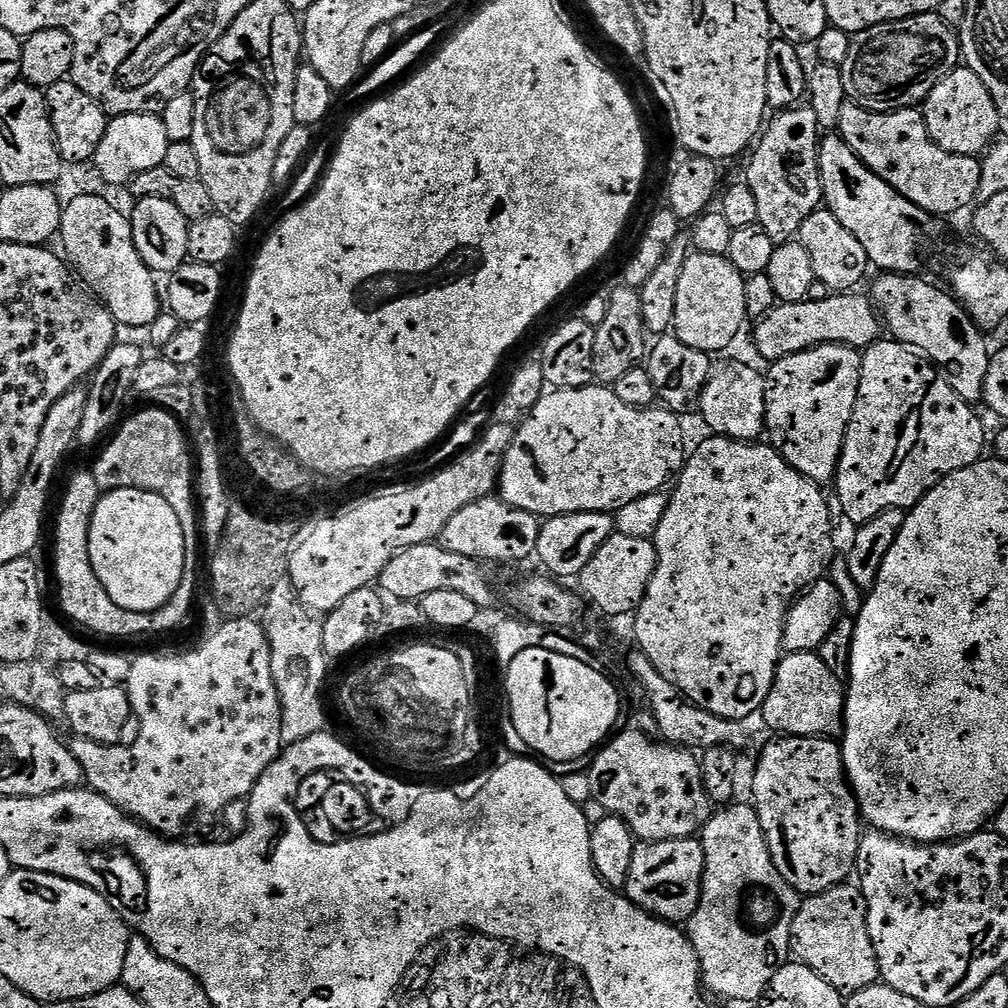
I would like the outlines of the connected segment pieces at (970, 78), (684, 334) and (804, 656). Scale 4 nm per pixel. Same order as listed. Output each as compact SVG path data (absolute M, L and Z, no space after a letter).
M966 66L956 67L938 82L938 86L934 86L934 90L930 90L922 105L922 115L930 138L950 154L979 157L1000 132L1000 115L990 90L982 78Z
M693 251L682 266L682 278L678 278L678 302L674 310L674 334L686 346L717 354L736 340L744 320L749 319L746 308L745 277L729 260L714 254Z
M790 652L776 666L774 686L766 698L762 709L764 724L772 734L780 736L827 736L836 738L844 730L844 698L845 685L834 674L830 674L830 666L822 662L816 652Z

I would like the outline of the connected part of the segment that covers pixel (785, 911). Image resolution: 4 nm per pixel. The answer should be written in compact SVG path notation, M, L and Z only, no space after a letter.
M733 802L713 811L712 817L703 826L706 866L702 898L698 902L698 910L694 910L691 920L687 921L686 935L700 958L703 987L713 997L759 1001L774 979L774 974L778 974L780 967L789 963L793 955L792 931L802 896L794 885L778 874L755 807L748 802L740 803Z

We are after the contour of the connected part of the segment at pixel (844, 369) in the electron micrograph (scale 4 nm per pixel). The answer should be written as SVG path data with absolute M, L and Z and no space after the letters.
M820 344L816 348L802 350L775 361L769 367L772 369L767 369L766 372L768 389L764 422L767 439L780 453L780 457L794 466L794 470L821 486L831 485L836 479L836 467L842 454L846 430L850 426L850 418L854 414L858 398L860 358L861 353L848 344Z

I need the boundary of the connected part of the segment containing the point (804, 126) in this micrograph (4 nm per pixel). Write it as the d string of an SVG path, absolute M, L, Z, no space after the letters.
M799 104L794 108L779 111L773 121L767 123L759 140L755 143L750 162L744 176L757 199L758 220L766 230L771 240L779 246L793 241L800 233L800 228L806 218L817 211L823 203L821 194L821 174L818 170L819 141L822 129L815 117L812 107L807 104Z

